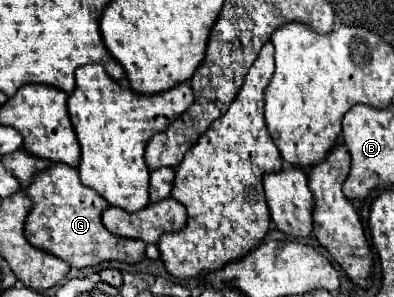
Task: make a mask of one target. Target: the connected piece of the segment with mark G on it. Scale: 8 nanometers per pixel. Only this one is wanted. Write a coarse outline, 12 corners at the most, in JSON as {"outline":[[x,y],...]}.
{"outline":[[75,167],[35,173],[25,237],[71,267],[139,263],[145,243],[101,223]]}

